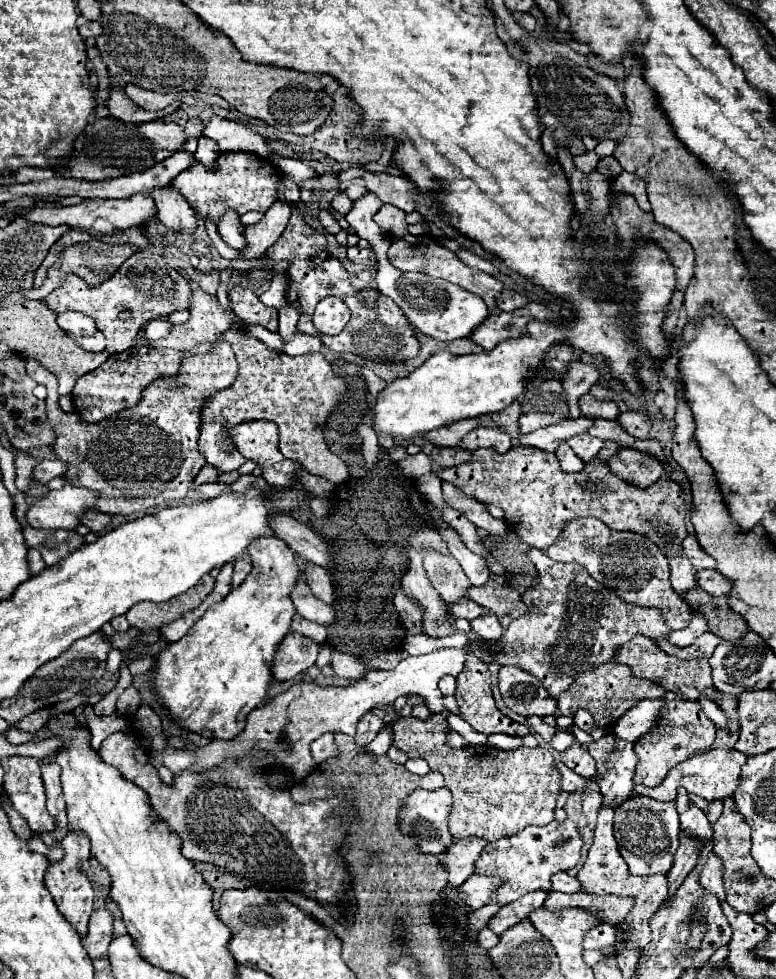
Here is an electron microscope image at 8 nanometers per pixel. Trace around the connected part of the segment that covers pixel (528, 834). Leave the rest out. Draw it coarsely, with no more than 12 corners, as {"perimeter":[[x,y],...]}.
{"perimeter":[[574,821],[488,843],[476,873],[502,887],[470,913],[480,931],[508,901],[550,889],[580,859]]}

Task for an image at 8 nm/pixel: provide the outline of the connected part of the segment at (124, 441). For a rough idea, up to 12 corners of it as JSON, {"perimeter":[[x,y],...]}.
{"perimeter":[[228,343],[186,355],[92,425],[48,389],[52,447],[96,511],[146,513],[202,469],[202,401],[234,383]]}

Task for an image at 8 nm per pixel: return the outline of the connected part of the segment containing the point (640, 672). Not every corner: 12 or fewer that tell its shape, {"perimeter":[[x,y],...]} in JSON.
{"perimeter":[[636,635],[614,661],[688,701],[708,695],[724,713],[738,697],[714,689],[710,665],[678,661]]}

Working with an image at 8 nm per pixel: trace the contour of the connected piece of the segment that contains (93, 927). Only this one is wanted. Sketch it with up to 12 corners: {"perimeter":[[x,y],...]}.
{"perimeter":[[108,909],[90,915],[84,945],[108,945],[112,915]]}

